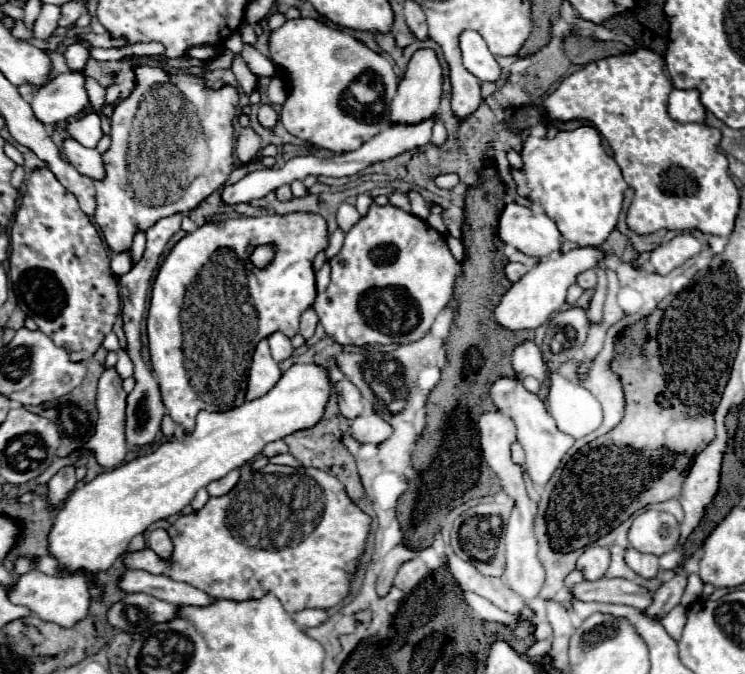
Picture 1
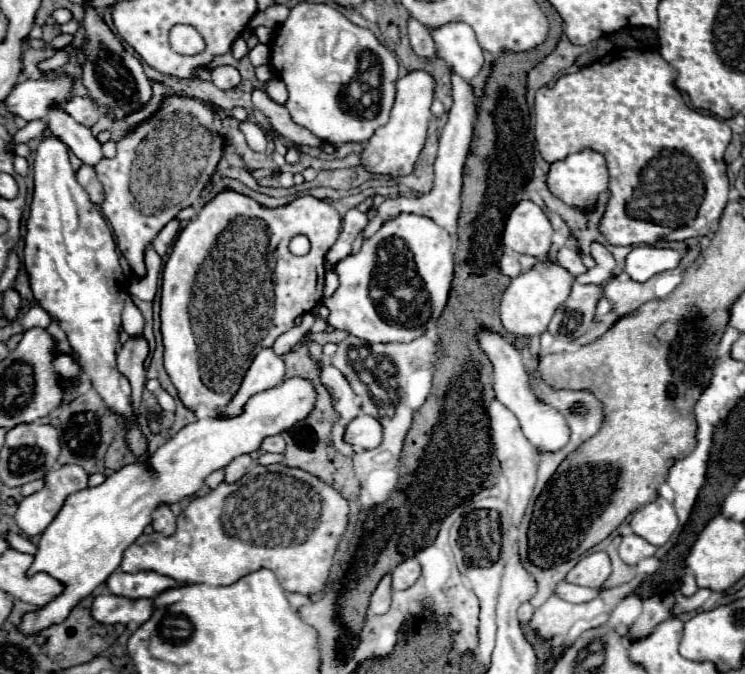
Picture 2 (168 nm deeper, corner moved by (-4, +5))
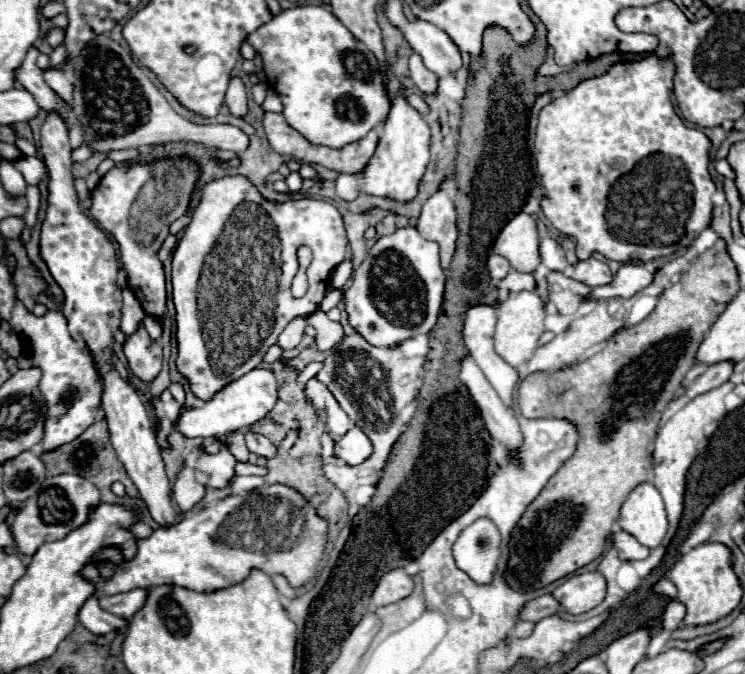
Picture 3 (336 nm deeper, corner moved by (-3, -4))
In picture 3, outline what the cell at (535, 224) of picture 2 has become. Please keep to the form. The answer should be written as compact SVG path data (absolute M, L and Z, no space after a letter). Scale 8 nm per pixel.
M518 214L502 228L494 242L494 252L504 256L518 272L534 272L540 264L540 238L530 214Z

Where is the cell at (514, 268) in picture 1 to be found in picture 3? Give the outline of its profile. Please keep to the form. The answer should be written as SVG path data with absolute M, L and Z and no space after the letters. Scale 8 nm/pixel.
M490 254L490 256L488 256L488 260L486 260L486 266L488 266L490 278L492 278L494 282L502 280L502 278L512 270L512 268L510 268L510 262L508 262L506 258L498 256L498 254Z

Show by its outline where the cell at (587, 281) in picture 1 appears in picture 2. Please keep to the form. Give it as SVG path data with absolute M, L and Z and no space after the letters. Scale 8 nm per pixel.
M561 247L561 249L559 249L559 259L557 259L557 263L559 263L561 267L565 267L565 269L567 269L569 273L573 273L573 275L581 275L581 273L587 271L587 267L583 265L581 257L579 257L573 249L567 249L567 247Z

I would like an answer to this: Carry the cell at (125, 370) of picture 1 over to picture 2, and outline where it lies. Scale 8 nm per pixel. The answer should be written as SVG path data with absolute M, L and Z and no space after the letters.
M127 299L121 327L123 327L123 331L125 331L129 337L135 337L135 335L139 335L139 333L143 331L143 315L141 315L139 309L131 303L131 299Z

